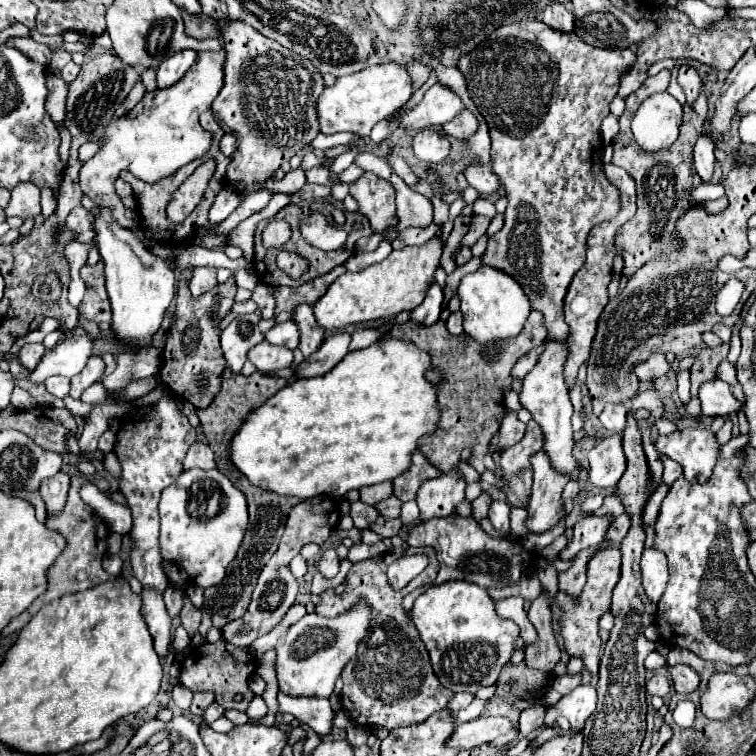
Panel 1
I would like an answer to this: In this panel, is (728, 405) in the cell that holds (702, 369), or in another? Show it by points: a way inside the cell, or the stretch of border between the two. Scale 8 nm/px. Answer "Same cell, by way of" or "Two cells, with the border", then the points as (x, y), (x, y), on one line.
Two cells, with the border (697, 396), (701, 384), (704, 384), (705, 382), (708, 382), (709, 380), (713, 380), (713, 378), (716, 378)

